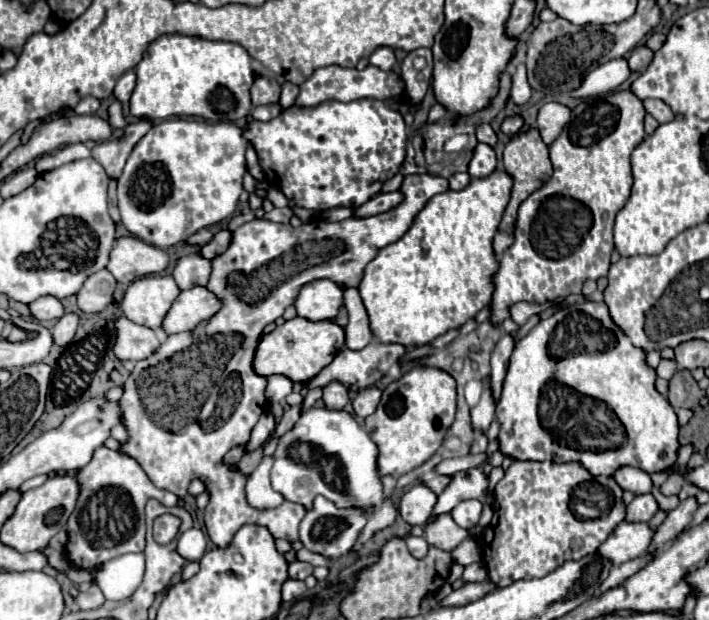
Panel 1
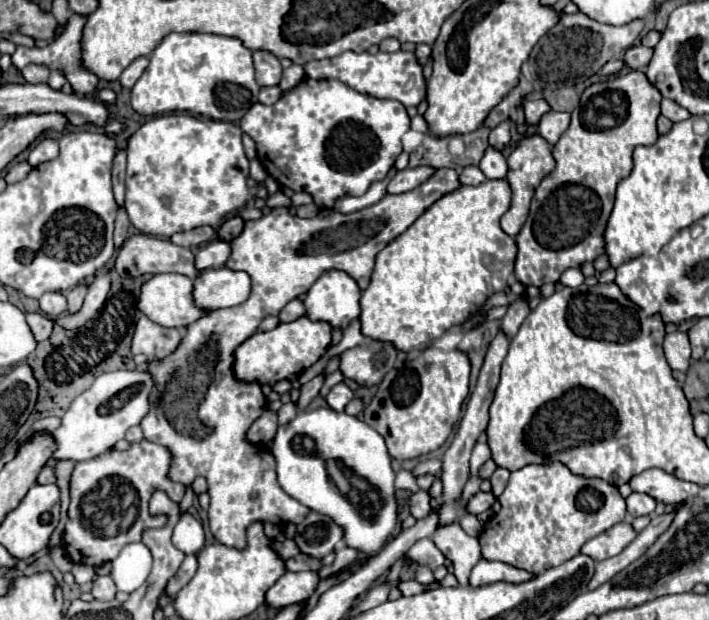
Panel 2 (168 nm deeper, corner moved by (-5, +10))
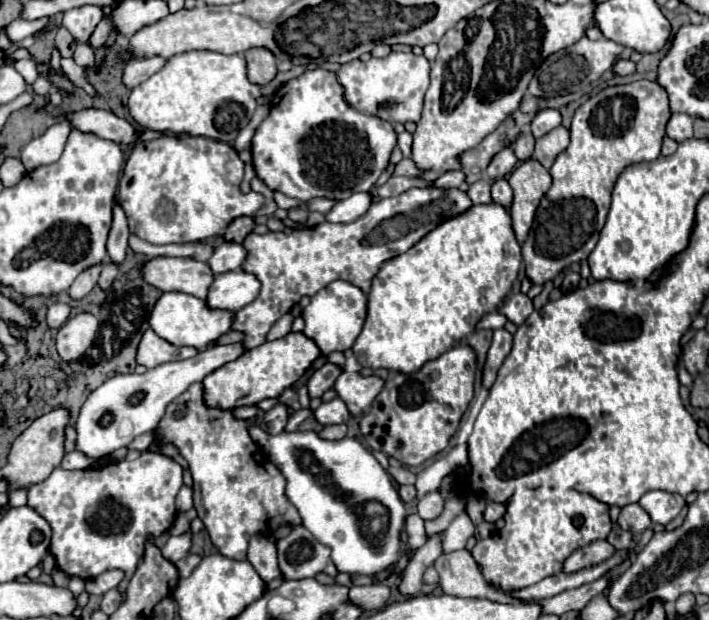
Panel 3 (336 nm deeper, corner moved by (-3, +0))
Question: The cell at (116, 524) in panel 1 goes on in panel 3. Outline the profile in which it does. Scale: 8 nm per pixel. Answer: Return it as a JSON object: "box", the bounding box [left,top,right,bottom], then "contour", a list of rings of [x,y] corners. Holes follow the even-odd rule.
{"box":[28,452,182,580],"contour":[[[142,452],[136,460],[112,462],[102,468],[88,470],[62,470],[56,468],[44,482],[28,488],[28,506],[42,514],[52,526],[50,552],[54,554],[56,566],[70,576],[90,580],[106,570],[120,568],[130,578],[144,554],[144,540],[148,534],[160,536],[176,520],[176,494],[182,488],[182,466],[158,452]]]}

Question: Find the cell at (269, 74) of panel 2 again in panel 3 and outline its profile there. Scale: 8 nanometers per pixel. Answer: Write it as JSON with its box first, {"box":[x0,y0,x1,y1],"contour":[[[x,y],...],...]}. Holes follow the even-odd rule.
{"box":[246,48,276,86],"contour":[[[250,48],[246,50],[246,62],[248,62],[248,80],[258,86],[266,86],[276,78],[276,58],[266,48]]]}

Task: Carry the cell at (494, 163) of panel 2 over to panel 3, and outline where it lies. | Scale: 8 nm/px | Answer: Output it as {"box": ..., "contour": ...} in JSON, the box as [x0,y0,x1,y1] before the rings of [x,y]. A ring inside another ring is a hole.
{"box":[492,178,512,208],"contour":[[[498,178],[496,182],[492,182],[492,200],[510,208],[510,202],[512,202],[512,188],[508,184],[506,178]]]}

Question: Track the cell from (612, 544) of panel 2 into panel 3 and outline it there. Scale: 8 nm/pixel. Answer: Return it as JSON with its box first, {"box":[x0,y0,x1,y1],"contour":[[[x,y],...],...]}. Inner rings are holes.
{"box":[564,540,616,572],"contour":[[[598,540],[588,546],[578,548],[566,562],[564,562],[564,572],[578,572],[588,566],[596,566],[606,562],[606,558],[612,558],[616,554],[616,548],[608,540]]]}

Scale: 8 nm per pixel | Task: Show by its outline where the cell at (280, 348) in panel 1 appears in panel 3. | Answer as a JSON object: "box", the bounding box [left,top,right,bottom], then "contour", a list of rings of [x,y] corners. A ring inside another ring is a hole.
{"box":[204,332,320,408],"contour":[[[290,332],[278,340],[264,342],[258,348],[244,352],[234,362],[214,370],[204,378],[204,400],[212,408],[238,408],[252,406],[266,398],[278,398],[286,388],[296,384],[312,362],[320,356],[318,344],[312,338],[306,338],[302,332]]]}

